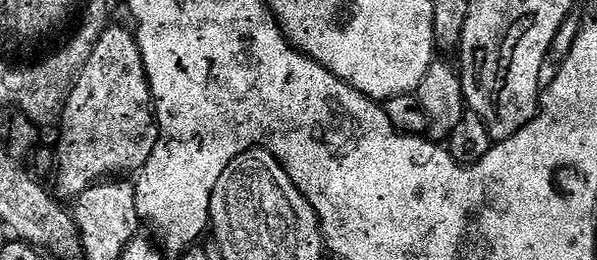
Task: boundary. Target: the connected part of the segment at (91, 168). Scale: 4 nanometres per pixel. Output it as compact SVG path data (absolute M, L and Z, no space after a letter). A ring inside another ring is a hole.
M115 26L106 28L89 61L72 81L58 112L58 122L59 120L60 145L54 148L54 173L56 172L55 191L61 197L78 197L91 184L98 184L105 178L116 178L121 174L136 174L143 168L156 145L154 101L152 89L148 86L148 75L144 73L144 59L136 45L136 37L129 29L127 32L126 29Z

